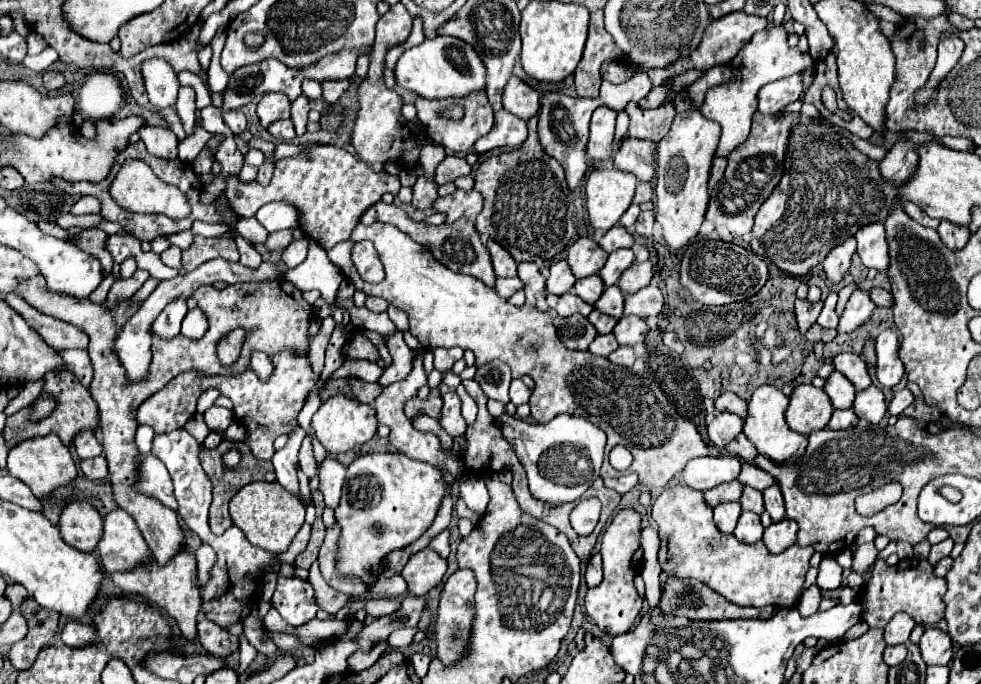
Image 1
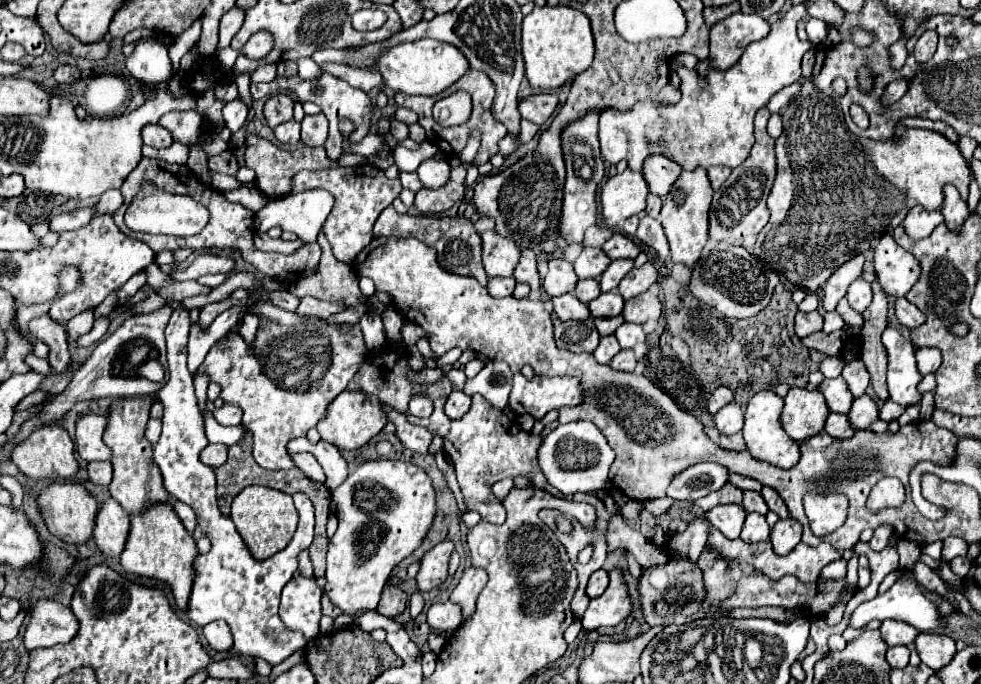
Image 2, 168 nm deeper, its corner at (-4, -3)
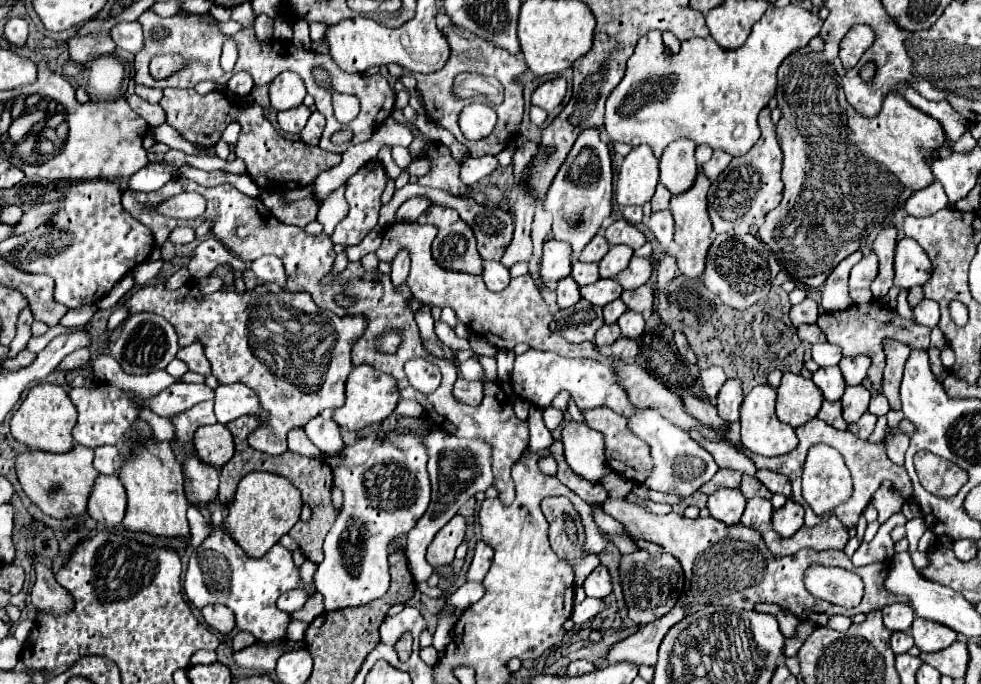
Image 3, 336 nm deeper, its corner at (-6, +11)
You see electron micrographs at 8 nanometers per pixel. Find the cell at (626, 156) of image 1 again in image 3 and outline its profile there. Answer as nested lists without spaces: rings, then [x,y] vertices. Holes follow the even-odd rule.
[[[676,139],[660,157],[660,183],[664,183],[672,195],[680,195],[692,187],[698,175],[698,163],[694,157],[696,143],[692,139]]]

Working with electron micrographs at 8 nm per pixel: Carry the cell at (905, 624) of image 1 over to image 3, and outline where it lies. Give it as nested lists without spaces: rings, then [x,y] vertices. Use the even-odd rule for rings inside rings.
[[[906,603],[886,605],[882,609],[882,613],[884,613],[884,625],[890,631],[908,631],[910,625],[912,625],[912,621],[914,621],[914,611]]]

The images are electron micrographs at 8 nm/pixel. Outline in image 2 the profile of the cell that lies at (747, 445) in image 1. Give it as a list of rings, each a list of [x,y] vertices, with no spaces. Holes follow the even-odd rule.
[[[736,433],[736,435],[730,435],[730,437],[720,437],[718,445],[728,449],[728,451],[746,451],[746,443],[744,443],[742,433]]]

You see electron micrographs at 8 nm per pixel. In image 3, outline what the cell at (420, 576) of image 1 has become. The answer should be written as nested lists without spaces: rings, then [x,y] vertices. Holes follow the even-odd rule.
[[[456,515],[456,517],[452,517],[450,523],[446,523],[444,529],[440,529],[440,533],[436,533],[434,541],[428,547],[426,561],[432,567],[450,565],[454,559],[454,553],[456,553],[458,545],[464,541],[464,537],[466,537],[466,519],[462,515]]]

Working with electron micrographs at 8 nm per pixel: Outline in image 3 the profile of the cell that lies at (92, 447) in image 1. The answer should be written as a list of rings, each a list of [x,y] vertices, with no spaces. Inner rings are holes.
[[[98,381],[96,387],[72,387],[70,399],[78,409],[78,423],[72,431],[72,437],[76,443],[86,445],[90,449],[96,449],[100,445],[120,445],[124,433],[132,427],[132,423],[138,419],[140,409],[146,407],[146,401],[138,397],[132,391],[118,389],[110,383]]]

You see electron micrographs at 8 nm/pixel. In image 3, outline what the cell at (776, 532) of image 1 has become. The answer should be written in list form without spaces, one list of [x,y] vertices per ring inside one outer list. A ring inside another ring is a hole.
[[[792,499],[772,513],[772,529],[782,537],[792,537],[804,525],[804,507]]]

